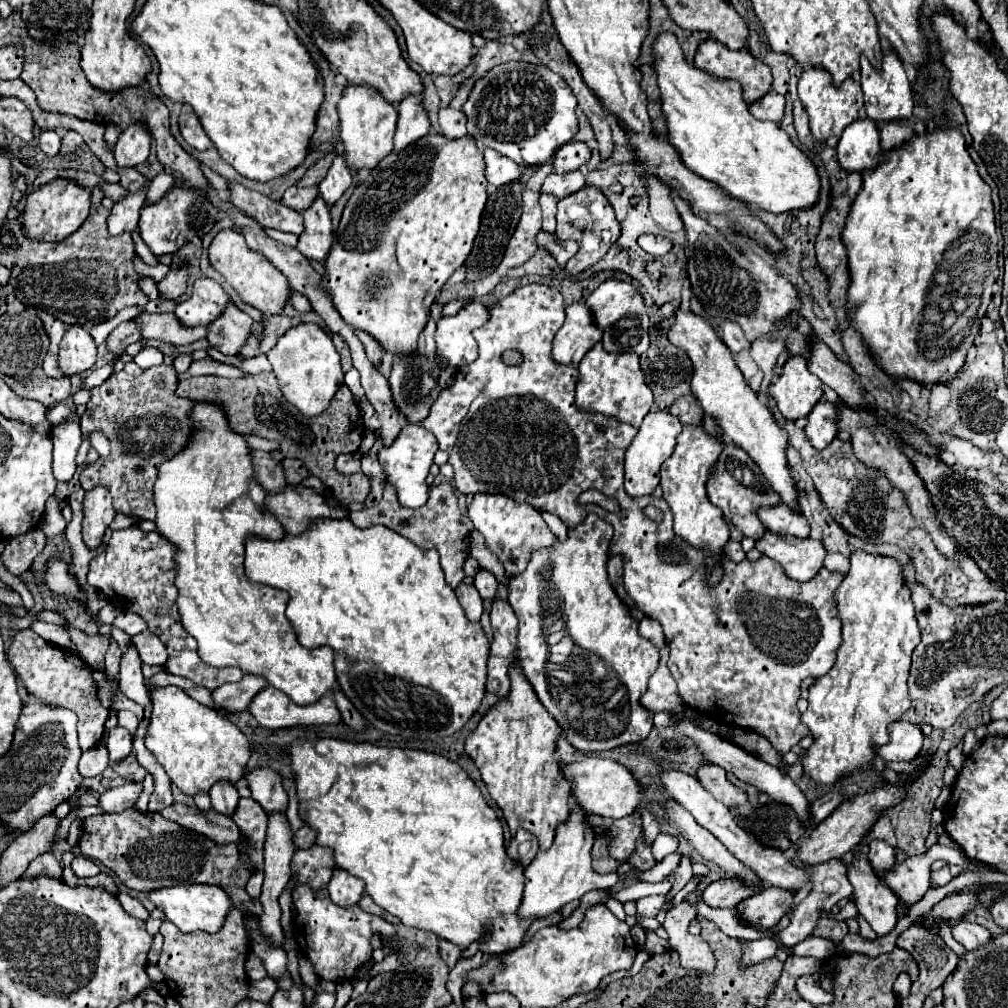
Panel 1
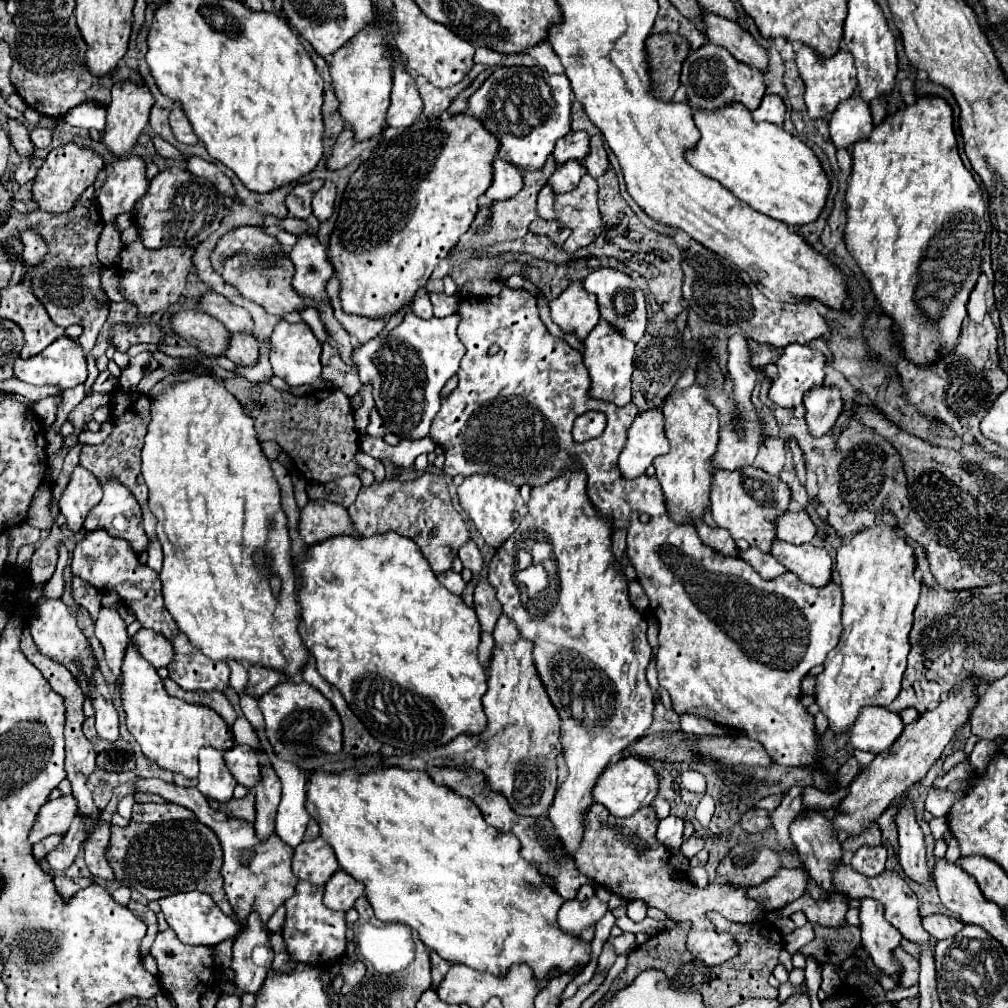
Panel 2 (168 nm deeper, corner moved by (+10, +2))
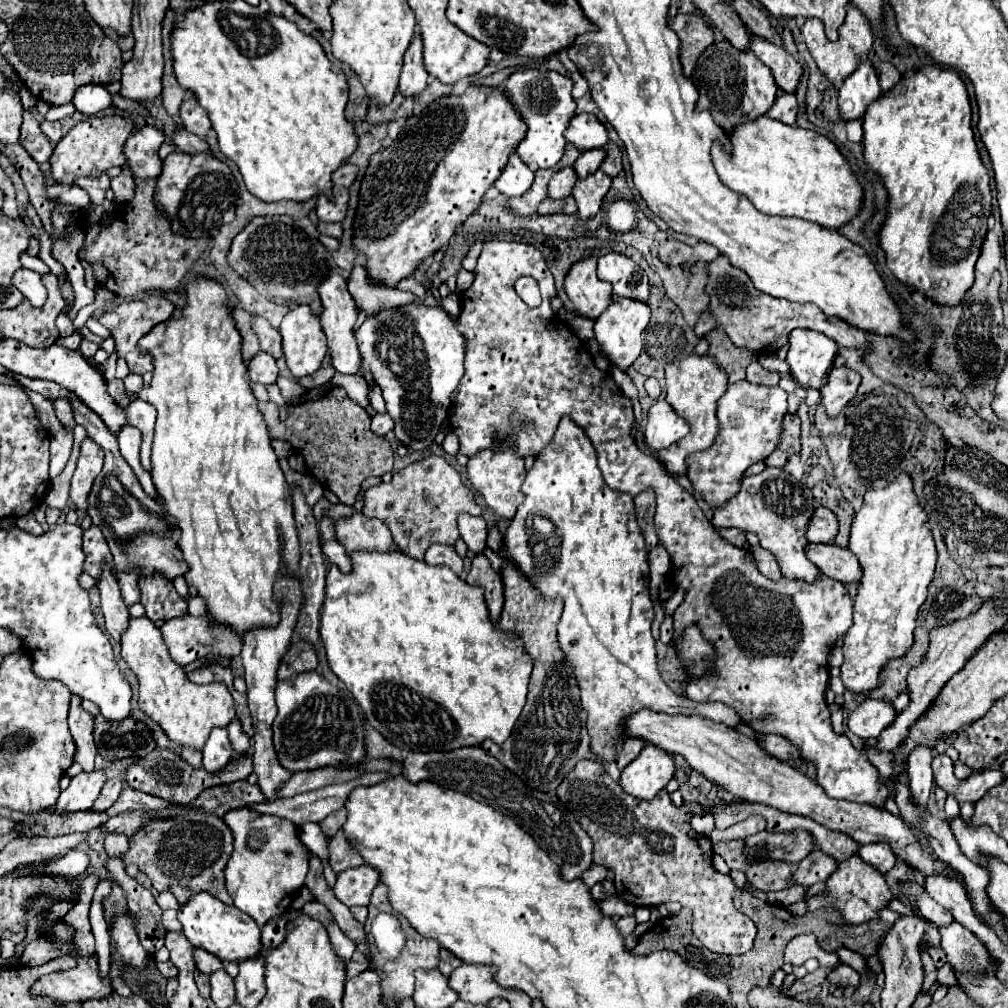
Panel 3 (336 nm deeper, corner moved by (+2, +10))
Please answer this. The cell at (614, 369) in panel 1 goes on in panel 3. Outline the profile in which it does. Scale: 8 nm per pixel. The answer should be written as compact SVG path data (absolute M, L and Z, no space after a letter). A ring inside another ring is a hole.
M613 296L607 310L595 320L595 338L599 346L605 350L609 360L621 368L623 372L637 360L643 348L643 330L649 324L649 306L641 300L627 300L621 296Z

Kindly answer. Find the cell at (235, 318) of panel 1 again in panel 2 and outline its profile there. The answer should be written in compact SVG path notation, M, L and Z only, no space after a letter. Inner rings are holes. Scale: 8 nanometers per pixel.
M235 332L229 338L225 356L237 366L245 366L245 364L249 366L249 364L255 364L257 352L259 352L259 342L249 332Z

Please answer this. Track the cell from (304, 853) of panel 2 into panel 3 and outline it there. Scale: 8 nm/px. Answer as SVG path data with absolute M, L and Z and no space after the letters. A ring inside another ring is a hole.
M339 830L331 840L329 840L329 858L331 858L331 868L339 874L347 868L363 866L365 860L359 858L359 854L351 848L349 840L345 838L343 830Z

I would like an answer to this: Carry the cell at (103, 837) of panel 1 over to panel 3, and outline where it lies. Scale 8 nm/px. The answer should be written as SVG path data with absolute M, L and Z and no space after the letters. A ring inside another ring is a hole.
M211 812L187 814L163 822L151 822L145 830L129 840L131 848L123 856L125 864L137 864L147 874L157 892L173 892L179 904L187 902L195 892L209 892L223 904L233 906L225 890L225 864L233 852L233 834L229 826Z

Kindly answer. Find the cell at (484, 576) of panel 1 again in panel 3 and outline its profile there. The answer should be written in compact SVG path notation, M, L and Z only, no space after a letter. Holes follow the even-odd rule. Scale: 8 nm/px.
M459 514L459 534L465 540L467 548L473 550L475 554L479 554L485 548L485 540L487 540L487 524L483 518L471 516L471 514Z

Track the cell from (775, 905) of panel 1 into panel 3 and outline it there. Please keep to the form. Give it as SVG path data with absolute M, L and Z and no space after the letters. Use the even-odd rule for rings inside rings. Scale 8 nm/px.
M815 848L807 858L799 862L799 868L793 874L795 884L811 886L815 882L825 882L837 868L837 860L833 856L825 856L819 848Z

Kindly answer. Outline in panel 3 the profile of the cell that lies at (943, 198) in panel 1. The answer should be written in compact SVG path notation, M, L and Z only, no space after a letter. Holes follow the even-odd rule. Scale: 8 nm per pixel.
M865 60L855 72L851 72L851 78L843 80L839 88L839 114L843 120L861 118L865 114L863 154L867 164L883 178L889 190L889 216L879 232L887 266L901 282L925 292L937 304L959 304L975 280L973 268L979 258L981 244L987 234L987 218L991 214L989 172L979 158L971 128L969 94L961 74L953 68L929 64L913 70L911 76L903 76L891 90L881 94L877 70L869 60Z

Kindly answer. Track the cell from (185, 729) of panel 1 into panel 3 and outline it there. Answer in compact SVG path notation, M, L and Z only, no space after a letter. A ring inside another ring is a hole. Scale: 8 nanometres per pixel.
M129 618L129 628L121 636L121 656L139 680L139 708L153 718L175 744L201 750L213 726L225 728L235 718L233 698L225 684L197 686L187 680L183 666L177 666L163 644L161 630L147 618Z

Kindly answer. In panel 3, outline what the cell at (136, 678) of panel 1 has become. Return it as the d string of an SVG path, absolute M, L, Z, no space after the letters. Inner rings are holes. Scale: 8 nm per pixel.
M103 568L103 576L97 582L101 594L101 612L105 616L105 628L115 638L121 640L121 632L127 628L129 610L121 598L117 578L109 568Z

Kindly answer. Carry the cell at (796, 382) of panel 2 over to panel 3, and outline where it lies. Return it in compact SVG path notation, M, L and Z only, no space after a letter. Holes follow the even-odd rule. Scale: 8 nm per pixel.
M793 330L789 334L787 364L797 384L805 388L821 388L827 382L829 368L837 356L839 346L815 330Z

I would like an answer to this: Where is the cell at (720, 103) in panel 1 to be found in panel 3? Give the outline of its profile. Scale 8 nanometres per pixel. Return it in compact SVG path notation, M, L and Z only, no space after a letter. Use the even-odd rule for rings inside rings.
M759 116L757 120L743 120L729 140L733 146L731 154L725 154L719 144L713 146L717 174L731 190L745 194L759 212L795 216L839 230L863 208L863 188L849 160L827 136Z

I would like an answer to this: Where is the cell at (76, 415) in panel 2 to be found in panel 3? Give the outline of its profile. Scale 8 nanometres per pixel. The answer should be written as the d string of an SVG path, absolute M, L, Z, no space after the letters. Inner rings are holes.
M65 398L53 400L53 406L55 406L55 414L57 414L57 418L61 420L63 426L75 426L75 420L73 420L73 414L71 414L71 404L69 404L69 400L65 400Z

